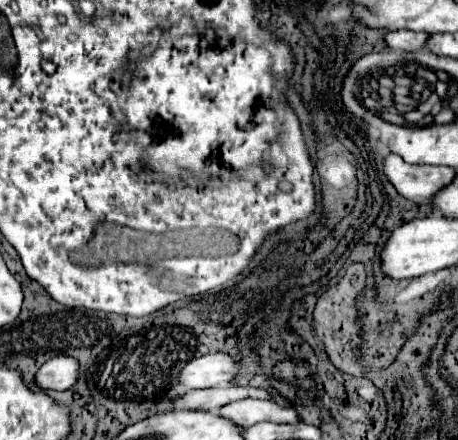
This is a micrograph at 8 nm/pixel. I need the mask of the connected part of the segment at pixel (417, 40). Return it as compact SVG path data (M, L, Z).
M390 31L386 35L386 43L392 49L420 51L420 49L426 49L428 37L430 37L428 33L416 33L416 31Z

